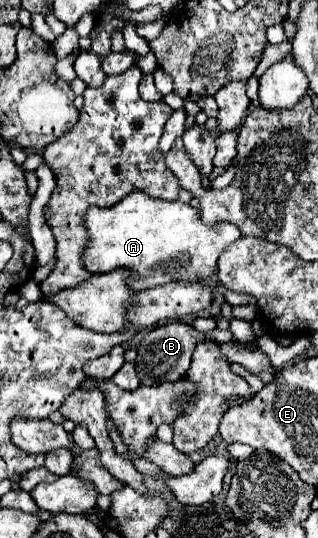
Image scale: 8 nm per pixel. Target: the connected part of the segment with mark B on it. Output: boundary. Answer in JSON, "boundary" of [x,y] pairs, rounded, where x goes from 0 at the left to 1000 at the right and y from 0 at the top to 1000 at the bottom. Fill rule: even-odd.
{"boundary":[[[522,599],[516,606],[497,606],[497,610],[459,617],[447,636],[428,643],[428,651],[434,651],[428,691],[434,691],[440,710],[459,717],[484,717],[516,706],[553,710],[553,706],[579,703],[579,695],[597,684],[597,665],[616,647],[616,636],[642,636],[642,632],[660,632],[660,628],[648,621],[610,613],[585,599]],[[459,669],[472,669],[472,673],[459,673]]]}

